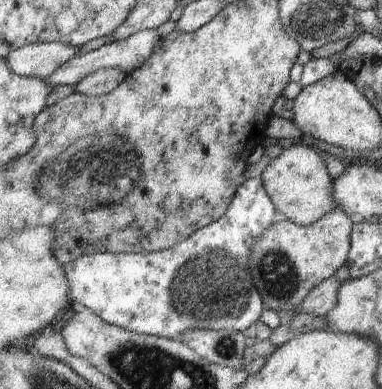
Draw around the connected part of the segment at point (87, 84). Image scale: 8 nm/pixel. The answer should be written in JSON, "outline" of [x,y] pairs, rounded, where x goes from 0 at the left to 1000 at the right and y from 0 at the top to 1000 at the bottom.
{"outline":[[[275,175],[233,193],[196,219],[194,239],[225,247],[267,247],[306,229],[335,190],[312,175]]]}

